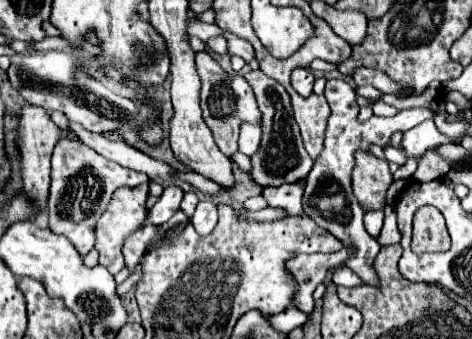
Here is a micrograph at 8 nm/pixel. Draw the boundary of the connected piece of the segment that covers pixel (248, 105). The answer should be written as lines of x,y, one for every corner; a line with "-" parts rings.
200,51
198,53
198,73
202,77
202,93
200,93
200,105
204,111
204,121
210,127
218,149
226,155
232,157
238,151
238,129
242,123
250,125
262,125
262,113
256,105
254,91
250,89
248,81
242,75
236,73
226,73
220,63
208,53

